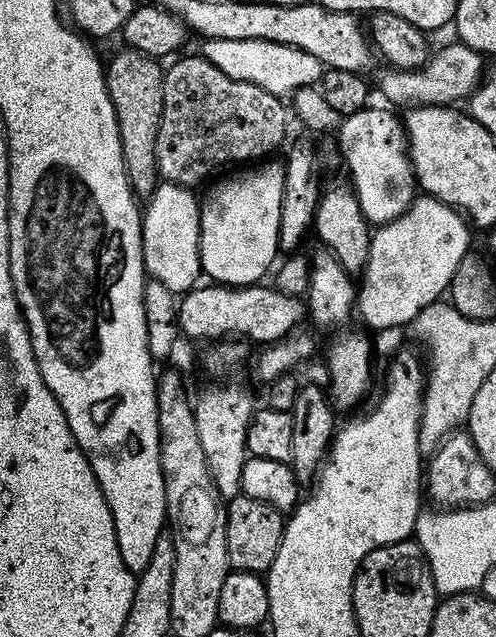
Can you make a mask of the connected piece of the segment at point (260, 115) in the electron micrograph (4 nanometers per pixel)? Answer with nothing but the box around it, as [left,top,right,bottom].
[156,54,286,190]

